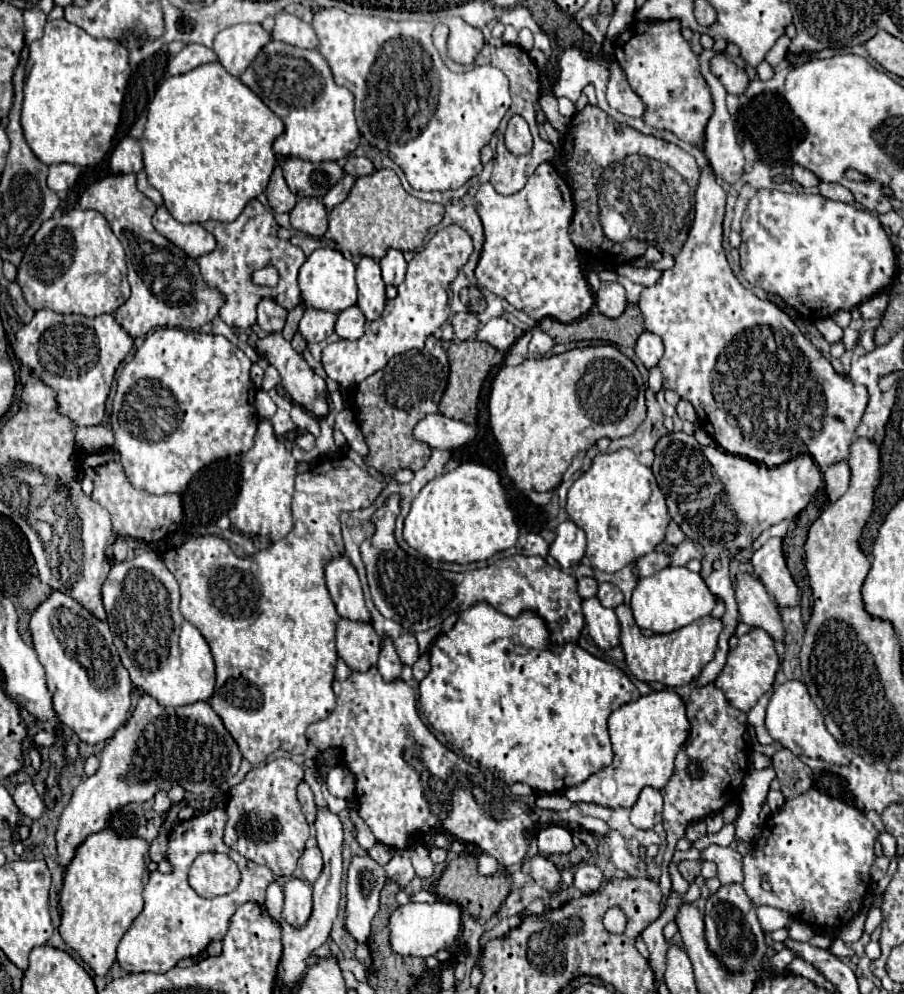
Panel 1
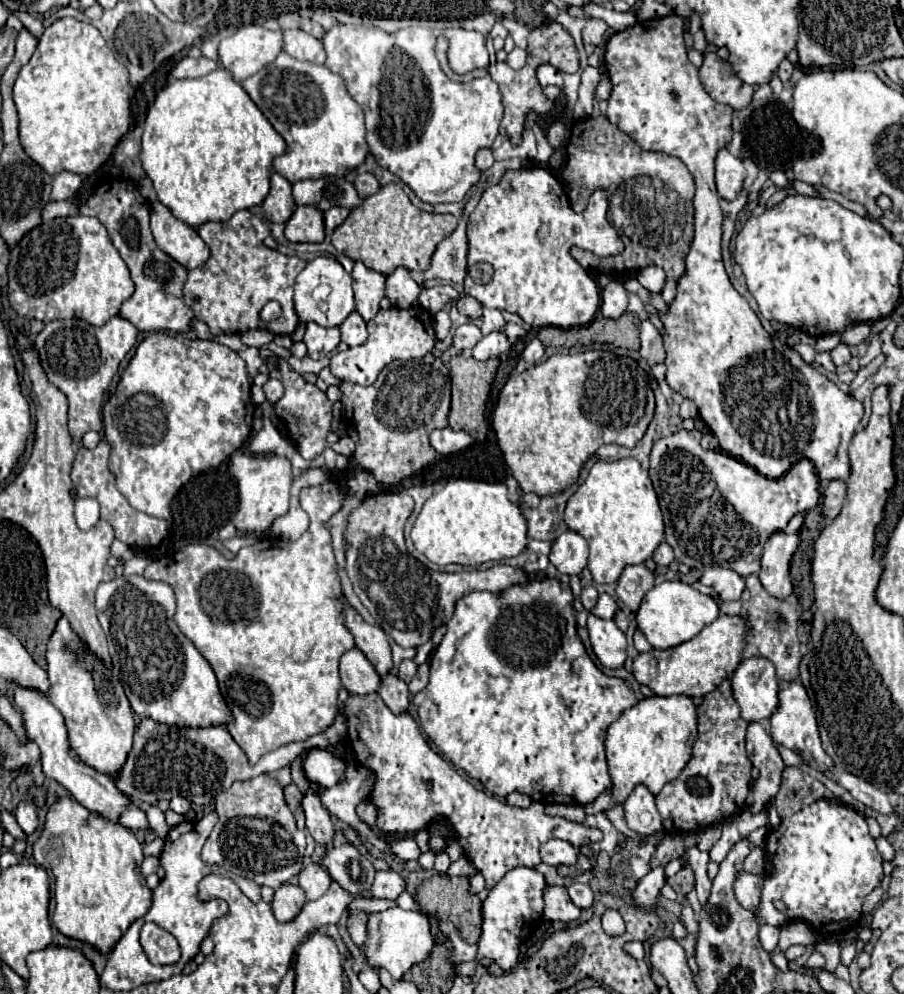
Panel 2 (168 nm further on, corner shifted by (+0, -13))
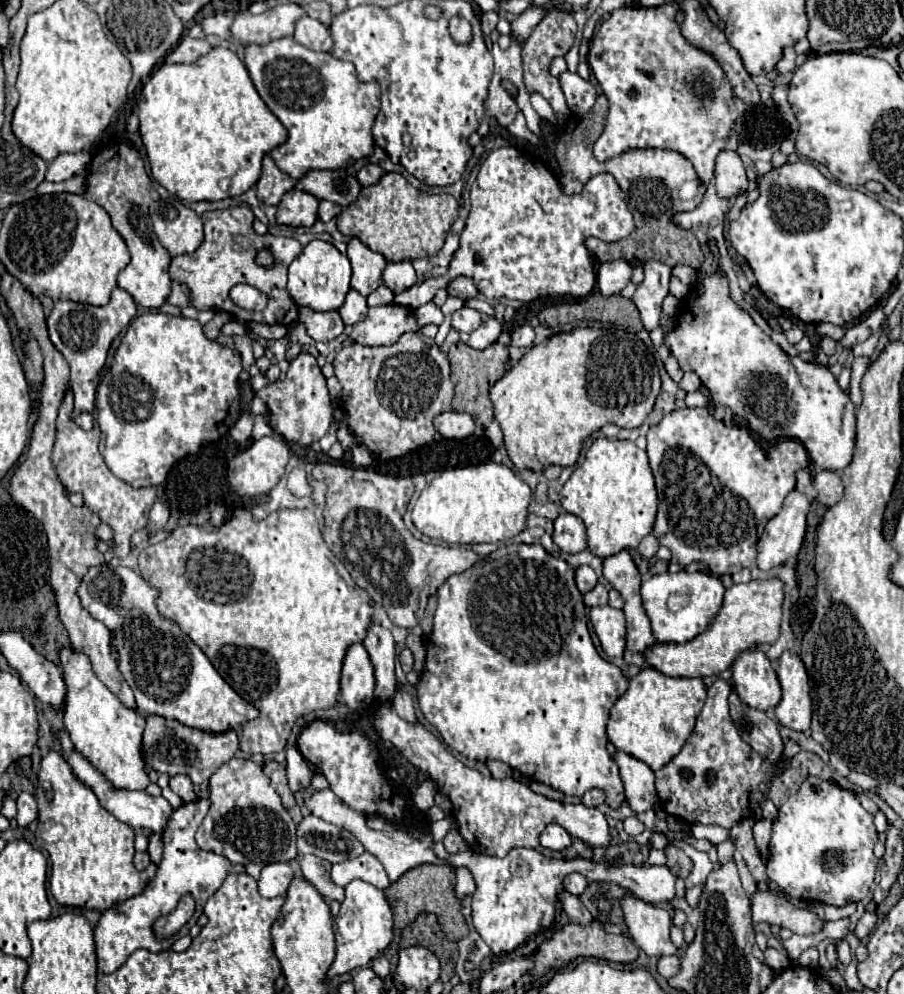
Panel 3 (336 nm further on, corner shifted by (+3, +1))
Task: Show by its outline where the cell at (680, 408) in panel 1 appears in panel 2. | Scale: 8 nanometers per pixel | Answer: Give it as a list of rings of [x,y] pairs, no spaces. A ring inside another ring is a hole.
[[[684,400],[680,404],[680,410],[678,410],[678,416],[682,420],[688,420],[688,418],[698,418],[698,410],[696,410],[696,404],[692,400]]]

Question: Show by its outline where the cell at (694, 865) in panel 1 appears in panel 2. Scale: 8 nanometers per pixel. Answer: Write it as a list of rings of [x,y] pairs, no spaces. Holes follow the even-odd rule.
[[[682,868],[676,876],[666,880],[680,896],[686,896],[694,888],[694,870],[692,868]]]

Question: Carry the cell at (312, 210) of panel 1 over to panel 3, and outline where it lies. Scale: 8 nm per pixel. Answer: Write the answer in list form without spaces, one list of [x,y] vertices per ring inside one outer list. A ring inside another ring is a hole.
[[[289,190],[277,206],[277,224],[313,226],[317,220],[319,200],[301,190]]]

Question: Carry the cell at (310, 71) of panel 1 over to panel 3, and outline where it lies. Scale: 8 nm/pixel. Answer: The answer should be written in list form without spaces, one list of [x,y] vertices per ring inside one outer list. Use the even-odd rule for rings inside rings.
[[[279,38],[271,40],[265,46],[249,44],[245,48],[245,66],[251,74],[251,80],[263,98],[263,102],[269,106],[269,110],[281,120],[281,124],[287,128],[289,138],[285,144],[277,146],[271,156],[279,170],[289,174],[291,178],[299,180],[311,170],[339,170],[345,168],[349,162],[369,158],[375,150],[375,140],[371,134],[375,116],[379,112],[379,82],[361,82],[357,76],[357,70],[351,62],[337,60],[327,52],[315,52],[305,48],[303,44],[295,42],[295,38]]]

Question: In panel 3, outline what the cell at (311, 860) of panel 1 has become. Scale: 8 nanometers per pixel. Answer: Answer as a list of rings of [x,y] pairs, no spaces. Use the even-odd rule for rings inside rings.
[[[305,854],[299,858],[299,868],[301,868],[301,874],[313,882],[317,886],[317,890],[327,898],[327,900],[337,900],[341,902],[343,900],[343,888],[337,886],[333,880],[331,880],[331,862],[329,860],[323,860],[315,854]]]

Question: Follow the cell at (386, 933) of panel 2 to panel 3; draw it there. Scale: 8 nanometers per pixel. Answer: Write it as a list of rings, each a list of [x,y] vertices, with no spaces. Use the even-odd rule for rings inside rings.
[[[351,880],[345,886],[345,900],[341,902],[341,910],[333,920],[333,930],[335,930],[337,954],[335,962],[327,972],[327,978],[335,978],[359,966],[371,964],[371,960],[383,954],[383,950],[393,940],[393,914],[389,902],[385,900],[385,894],[363,880]]]

